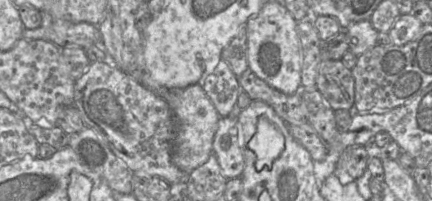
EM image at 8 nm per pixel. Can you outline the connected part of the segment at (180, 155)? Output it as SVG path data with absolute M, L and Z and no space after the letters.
M199 83L184 89L157 89L155 93L169 103L176 122L172 162L180 170L190 173L213 153L213 139L221 117Z

